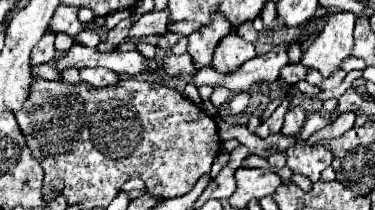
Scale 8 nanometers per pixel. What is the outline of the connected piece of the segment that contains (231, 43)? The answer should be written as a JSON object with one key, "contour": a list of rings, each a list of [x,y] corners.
{"contour":[[[231,31],[215,49],[213,69],[219,73],[231,73],[253,57],[255,57],[253,43],[243,41],[235,31]]]}

